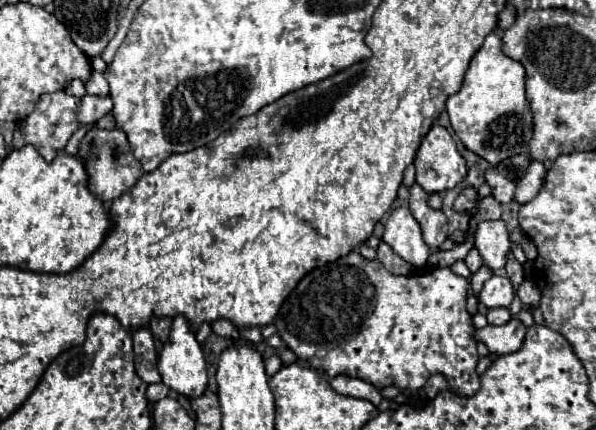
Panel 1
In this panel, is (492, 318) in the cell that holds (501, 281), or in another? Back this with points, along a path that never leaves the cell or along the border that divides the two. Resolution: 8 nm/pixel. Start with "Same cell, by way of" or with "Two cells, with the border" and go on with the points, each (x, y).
Two cells, with the border (485, 310), (498, 307), (509, 309)

